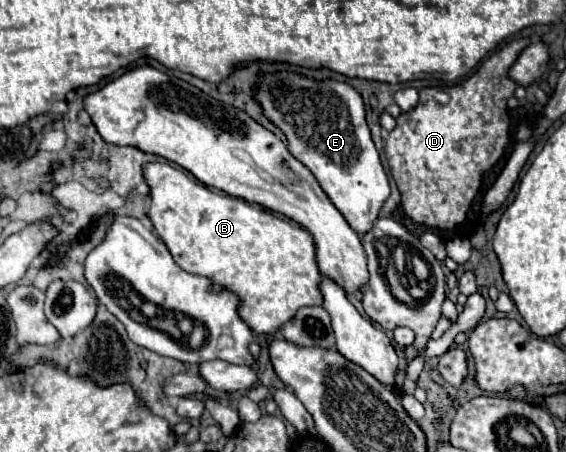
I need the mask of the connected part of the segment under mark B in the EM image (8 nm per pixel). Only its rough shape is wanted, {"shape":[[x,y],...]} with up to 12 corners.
{"shape":[[142,166],[182,270],[238,296],[254,332],[320,306],[308,230]]}

